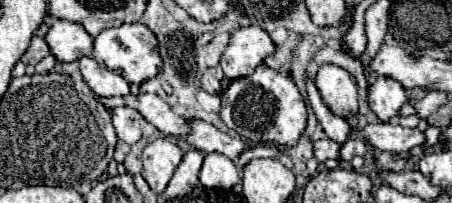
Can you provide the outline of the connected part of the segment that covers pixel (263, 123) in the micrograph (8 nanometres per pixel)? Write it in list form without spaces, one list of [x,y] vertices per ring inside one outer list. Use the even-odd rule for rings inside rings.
[[[259,65],[253,75],[235,79],[227,91],[221,95],[221,119],[229,129],[235,129],[241,137],[255,143],[277,143],[277,145],[295,145],[299,135],[307,125],[305,101],[291,81],[291,77],[281,75],[279,71]]]

